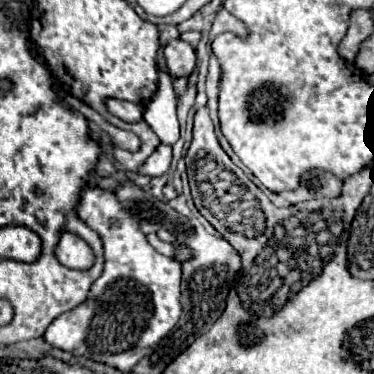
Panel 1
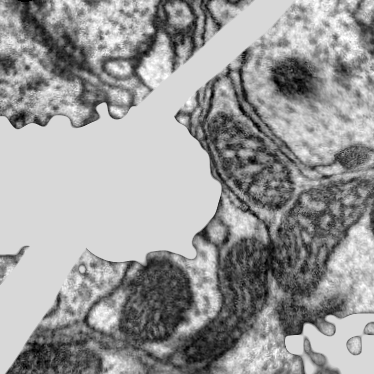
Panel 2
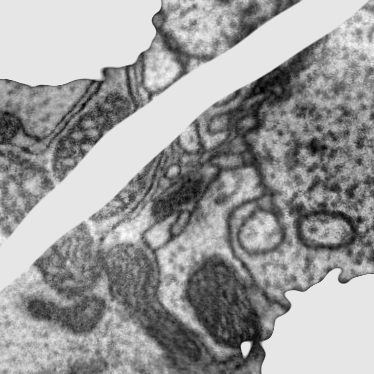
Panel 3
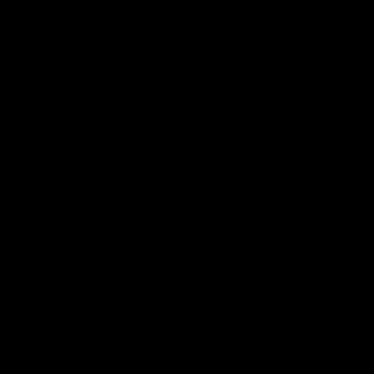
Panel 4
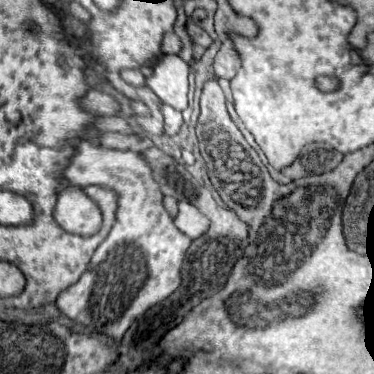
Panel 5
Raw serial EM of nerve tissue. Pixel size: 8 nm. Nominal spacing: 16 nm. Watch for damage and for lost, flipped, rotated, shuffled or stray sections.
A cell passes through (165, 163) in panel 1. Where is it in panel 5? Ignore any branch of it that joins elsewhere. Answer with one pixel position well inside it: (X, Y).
(173, 117)

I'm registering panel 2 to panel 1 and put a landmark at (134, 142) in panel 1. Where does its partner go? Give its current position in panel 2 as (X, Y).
(126, 96)

